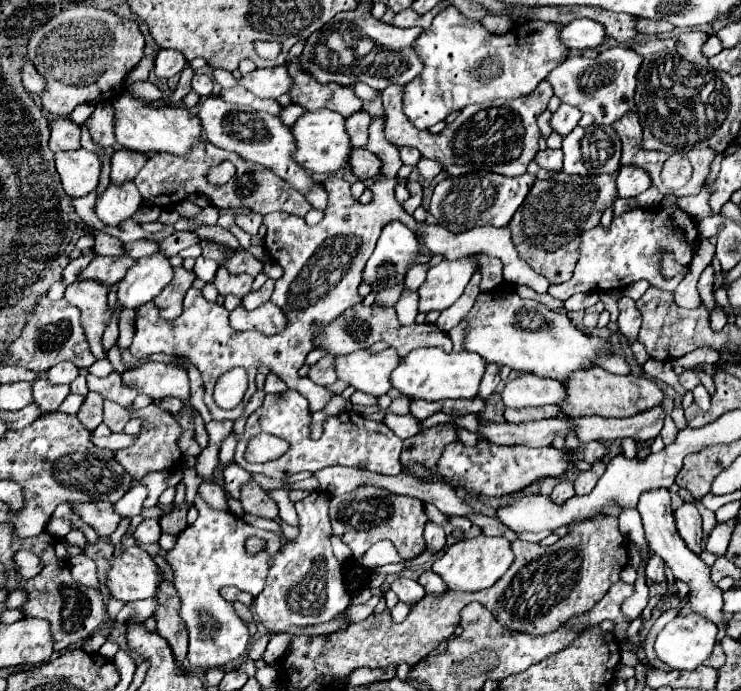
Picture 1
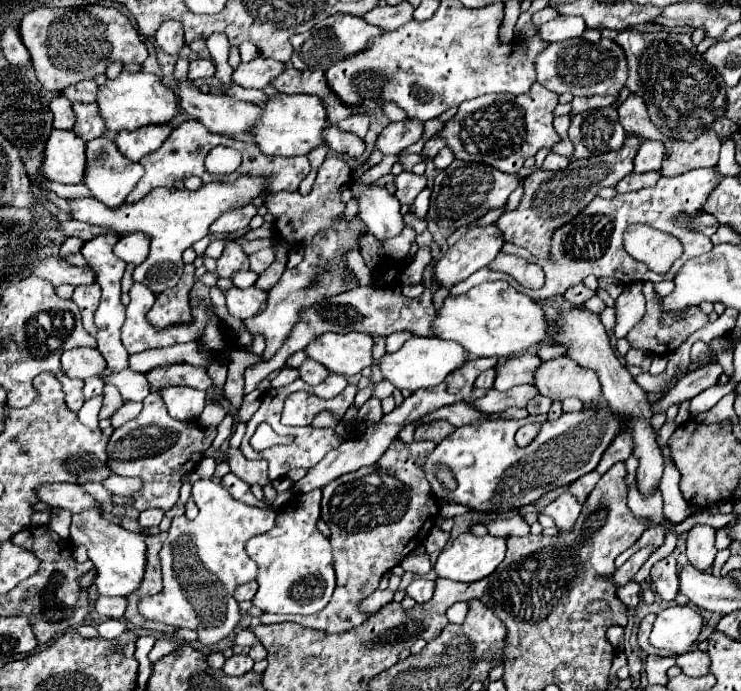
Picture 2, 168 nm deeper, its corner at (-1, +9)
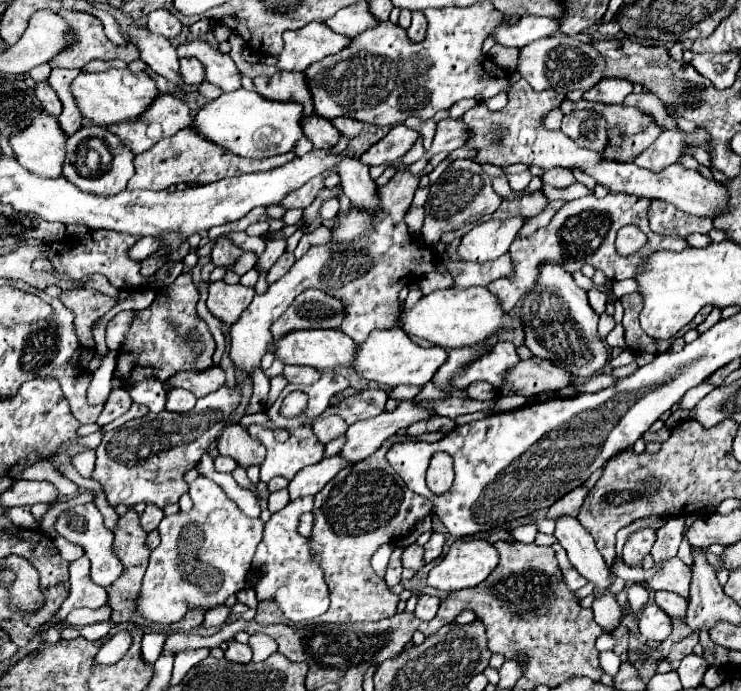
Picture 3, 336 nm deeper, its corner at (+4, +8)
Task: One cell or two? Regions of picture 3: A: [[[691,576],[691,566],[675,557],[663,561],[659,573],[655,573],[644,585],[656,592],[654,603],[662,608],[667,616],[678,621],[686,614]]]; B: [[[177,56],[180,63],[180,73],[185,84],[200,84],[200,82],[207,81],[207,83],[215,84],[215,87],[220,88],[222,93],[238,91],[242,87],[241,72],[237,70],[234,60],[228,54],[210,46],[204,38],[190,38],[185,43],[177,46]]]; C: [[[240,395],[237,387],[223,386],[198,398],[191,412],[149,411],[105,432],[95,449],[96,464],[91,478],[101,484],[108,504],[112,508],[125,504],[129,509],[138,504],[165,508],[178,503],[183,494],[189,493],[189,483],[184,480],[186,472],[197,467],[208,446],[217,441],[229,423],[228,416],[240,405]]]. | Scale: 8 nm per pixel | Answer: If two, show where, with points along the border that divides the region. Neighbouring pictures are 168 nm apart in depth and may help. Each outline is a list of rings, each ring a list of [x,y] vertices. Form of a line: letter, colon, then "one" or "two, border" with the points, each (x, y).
A: two, border (655, 591), (673, 591), (681, 595), (687, 602)
B: two, border (179, 59), (188, 56), (199, 59), (204, 71), (205, 80)
C: one

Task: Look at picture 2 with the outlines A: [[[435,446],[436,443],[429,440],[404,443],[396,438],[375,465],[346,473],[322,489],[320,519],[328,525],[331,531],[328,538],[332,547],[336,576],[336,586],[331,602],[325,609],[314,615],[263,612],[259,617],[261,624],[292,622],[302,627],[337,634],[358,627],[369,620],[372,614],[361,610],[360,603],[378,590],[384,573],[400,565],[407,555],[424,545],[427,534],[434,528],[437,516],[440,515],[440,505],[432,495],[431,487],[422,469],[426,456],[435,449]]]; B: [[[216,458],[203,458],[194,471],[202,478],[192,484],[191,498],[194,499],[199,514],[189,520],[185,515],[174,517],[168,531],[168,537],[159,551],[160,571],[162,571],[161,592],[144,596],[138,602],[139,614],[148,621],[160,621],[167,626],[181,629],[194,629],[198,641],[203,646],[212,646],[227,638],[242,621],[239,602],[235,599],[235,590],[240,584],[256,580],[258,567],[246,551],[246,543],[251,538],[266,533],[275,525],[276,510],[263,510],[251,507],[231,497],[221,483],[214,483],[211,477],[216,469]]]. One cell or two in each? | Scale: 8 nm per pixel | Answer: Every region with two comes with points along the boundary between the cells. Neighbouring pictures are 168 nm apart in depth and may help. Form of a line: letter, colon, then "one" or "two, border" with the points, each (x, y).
A: one
B: one

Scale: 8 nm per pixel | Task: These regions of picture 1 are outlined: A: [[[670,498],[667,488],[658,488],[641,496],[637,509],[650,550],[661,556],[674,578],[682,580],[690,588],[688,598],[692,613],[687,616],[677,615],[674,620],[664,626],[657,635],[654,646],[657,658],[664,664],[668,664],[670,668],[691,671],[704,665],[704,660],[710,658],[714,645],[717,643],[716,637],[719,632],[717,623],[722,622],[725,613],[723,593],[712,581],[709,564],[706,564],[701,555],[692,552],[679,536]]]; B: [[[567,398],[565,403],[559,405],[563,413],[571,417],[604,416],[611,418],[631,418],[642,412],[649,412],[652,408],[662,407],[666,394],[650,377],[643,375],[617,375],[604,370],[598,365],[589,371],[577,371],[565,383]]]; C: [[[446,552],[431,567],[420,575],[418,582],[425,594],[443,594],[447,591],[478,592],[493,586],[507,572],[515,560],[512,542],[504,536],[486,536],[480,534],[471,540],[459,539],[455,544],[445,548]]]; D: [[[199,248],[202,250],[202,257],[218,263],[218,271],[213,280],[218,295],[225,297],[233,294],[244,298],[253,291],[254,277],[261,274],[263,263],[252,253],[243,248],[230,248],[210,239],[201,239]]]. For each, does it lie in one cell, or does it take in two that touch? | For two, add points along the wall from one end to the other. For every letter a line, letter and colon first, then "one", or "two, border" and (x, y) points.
A: two, border (692, 613), (697, 613), (716, 623)
B: one
C: two, border (431, 570), (445, 582), (449, 590)
D: two, border (218, 267), (222, 266), (227, 271), (235, 274), (247, 273), (253, 277)

